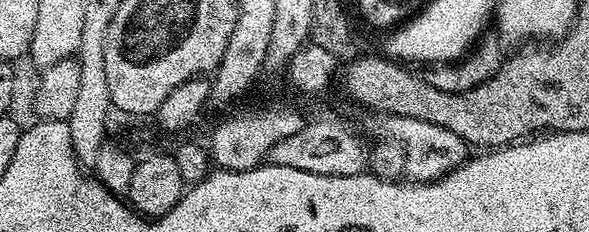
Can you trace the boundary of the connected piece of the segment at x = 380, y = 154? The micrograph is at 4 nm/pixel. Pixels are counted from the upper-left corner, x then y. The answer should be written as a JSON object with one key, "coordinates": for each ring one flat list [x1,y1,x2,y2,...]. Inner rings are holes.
{"coordinates":[[380,114,375,119,368,163,371,175,382,180,429,184,432,180,441,180,469,159,470,145,458,138,454,130,446,130,446,126,436,126,434,122,422,122,422,118,409,116]]}

